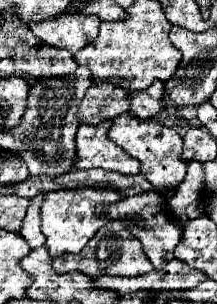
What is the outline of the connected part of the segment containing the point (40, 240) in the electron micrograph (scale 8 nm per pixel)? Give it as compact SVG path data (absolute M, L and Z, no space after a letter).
M33 197L31 199L31 205L29 205L29 211L25 215L25 221L23 221L23 227L21 227L21 237L25 237L25 241L31 245L31 247L39 247L45 243L45 237L41 233L41 215L39 215L39 207L43 197Z

